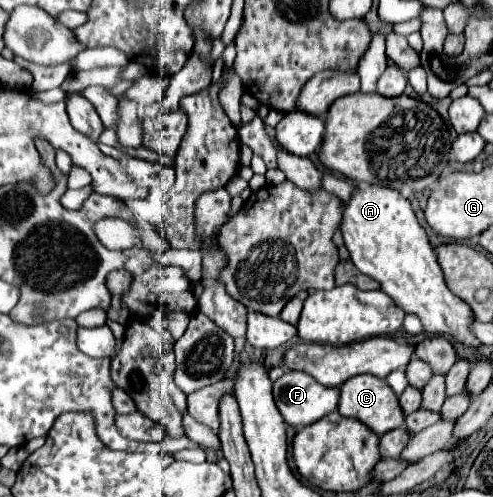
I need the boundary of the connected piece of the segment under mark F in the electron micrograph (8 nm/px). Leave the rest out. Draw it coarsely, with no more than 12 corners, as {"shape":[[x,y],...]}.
{"shape":[[287,371],[273,383],[285,423],[300,429],[337,409],[339,389]]}

